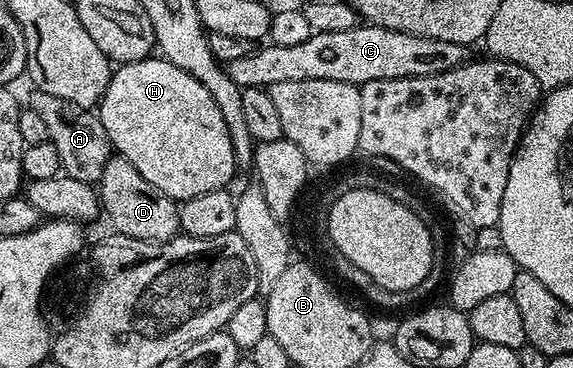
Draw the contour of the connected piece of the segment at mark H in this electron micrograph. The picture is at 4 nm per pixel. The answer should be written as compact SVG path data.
M159 55L144 61L120 64L97 106L112 150L129 159L157 191L176 203L205 195L205 191L228 188L237 176L229 127L221 119L221 107L193 75L181 71Z

